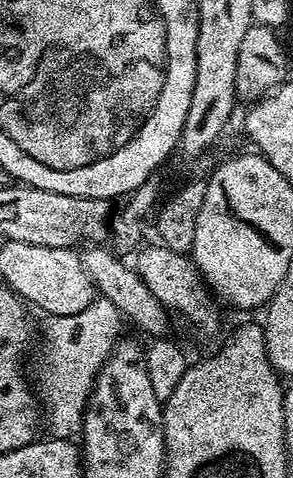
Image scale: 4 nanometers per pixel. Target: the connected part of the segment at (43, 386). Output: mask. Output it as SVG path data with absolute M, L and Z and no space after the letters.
M98 296L87 307L87 311L79 311L79 315L49 317L46 322L45 358L37 373L35 389L39 394L44 420L45 417L49 420L52 432L57 435L73 435L81 428L81 416L85 414L85 404L93 389L93 380L122 336L123 321L115 303Z

